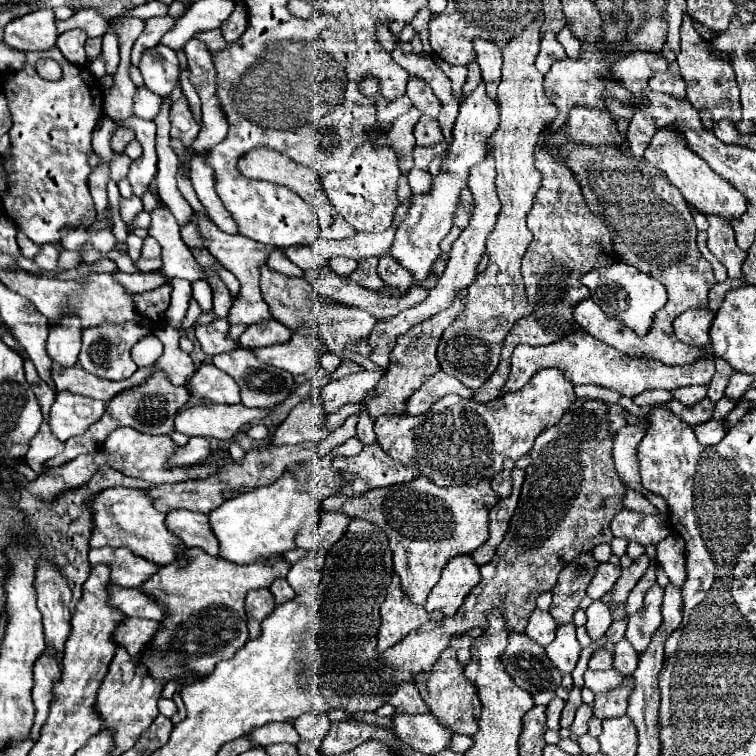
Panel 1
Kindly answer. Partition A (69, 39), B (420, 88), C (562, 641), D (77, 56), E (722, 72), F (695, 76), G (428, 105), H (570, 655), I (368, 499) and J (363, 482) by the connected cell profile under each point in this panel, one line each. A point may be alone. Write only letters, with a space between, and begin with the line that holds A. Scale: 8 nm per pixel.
A D
B G
C H
E F
I
J

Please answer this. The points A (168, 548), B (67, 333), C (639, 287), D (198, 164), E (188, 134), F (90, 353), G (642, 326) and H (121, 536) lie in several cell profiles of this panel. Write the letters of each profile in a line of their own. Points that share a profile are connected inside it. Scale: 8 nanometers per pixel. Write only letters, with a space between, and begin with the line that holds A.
A H
B
C G
D
E
F

